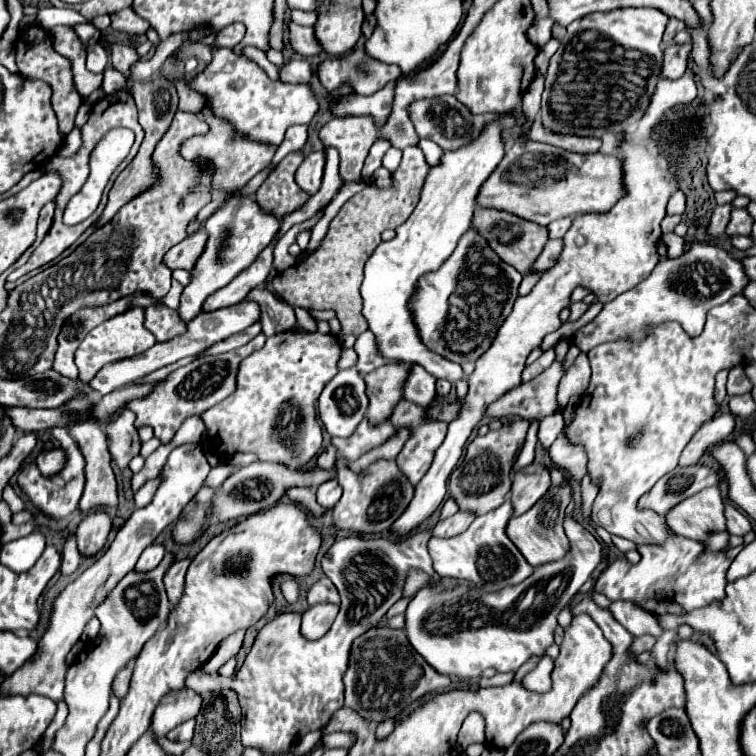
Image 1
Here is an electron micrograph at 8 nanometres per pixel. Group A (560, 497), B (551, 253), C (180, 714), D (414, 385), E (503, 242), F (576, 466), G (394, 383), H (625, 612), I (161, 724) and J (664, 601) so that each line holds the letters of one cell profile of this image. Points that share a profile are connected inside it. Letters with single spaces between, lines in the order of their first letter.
A
B
C I
D
E
F
G
H
J

